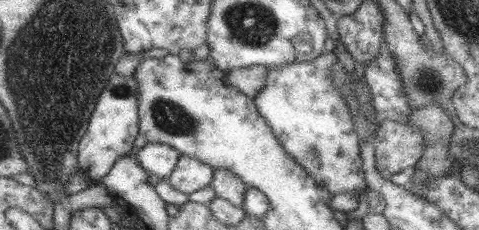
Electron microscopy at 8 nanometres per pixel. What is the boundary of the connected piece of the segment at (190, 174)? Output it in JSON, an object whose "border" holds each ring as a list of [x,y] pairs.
{"border":[[[182,155],[178,167],[166,179],[171,185],[175,185],[177,190],[190,195],[211,185],[214,176],[215,169],[210,164],[205,164],[193,156]]]}

